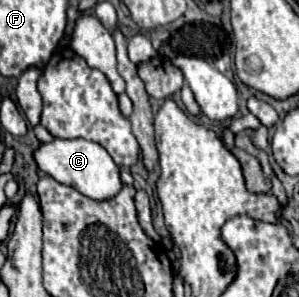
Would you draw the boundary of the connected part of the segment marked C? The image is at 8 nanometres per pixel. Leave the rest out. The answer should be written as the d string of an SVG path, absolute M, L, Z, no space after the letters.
M54 139L48 145L40 143L40 147L34 149L34 161L42 173L54 177L58 183L78 189L82 195L90 199L110 199L122 189L118 165L112 161L108 151L94 141Z

